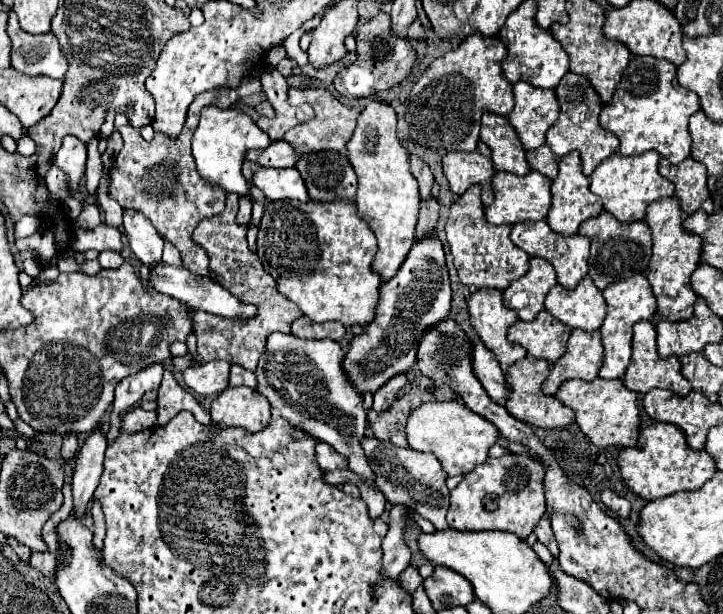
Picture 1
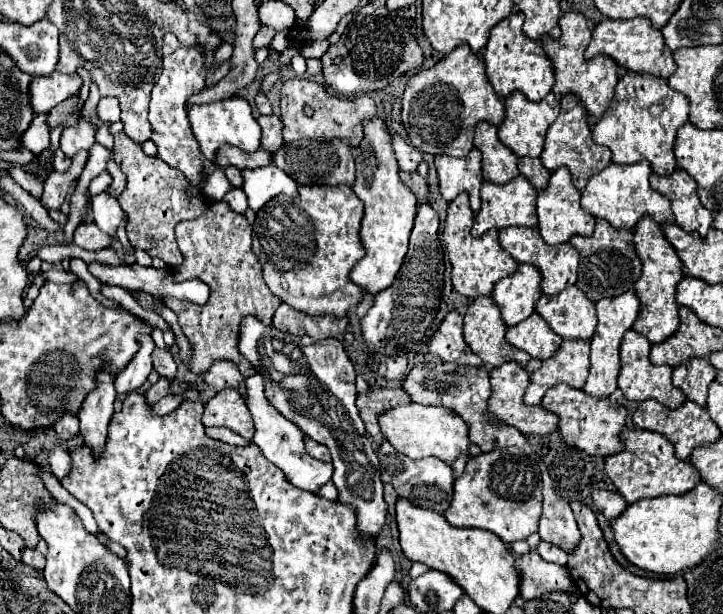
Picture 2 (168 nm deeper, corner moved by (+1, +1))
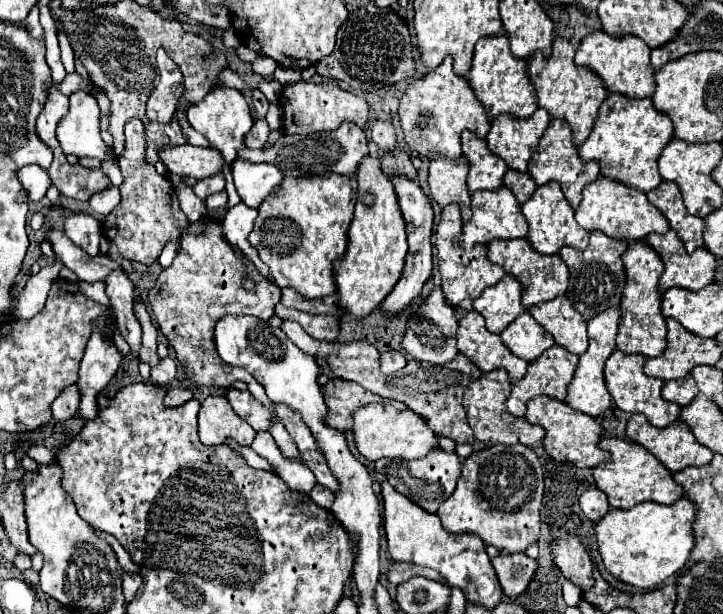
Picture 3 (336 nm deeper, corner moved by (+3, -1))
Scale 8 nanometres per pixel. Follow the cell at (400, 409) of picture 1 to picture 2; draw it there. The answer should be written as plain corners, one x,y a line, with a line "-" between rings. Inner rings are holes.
371,384
367,392
357,394
355,406
359,410
359,416
361,416
363,424
365,424
367,434
373,438
375,444
383,442
383,434
379,432
379,422
377,422
379,414
389,410
389,408
407,404
407,402
411,402
411,400
409,400
409,396
403,390
389,388
389,386
377,388
377,384

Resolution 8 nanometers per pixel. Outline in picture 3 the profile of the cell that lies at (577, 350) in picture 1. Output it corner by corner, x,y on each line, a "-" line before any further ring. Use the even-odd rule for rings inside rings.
551,346
549,350
545,350
537,360
529,362
529,368
527,368
527,374
517,380
511,388
511,396
507,398
507,410
515,416
523,416
525,414
525,408
527,408
527,402
539,394
547,394
551,398
557,398
557,400
563,400
565,394
567,394
567,386
569,382
573,380
575,376
575,370
577,370
577,364
579,364
579,356
577,354
571,354
569,350
561,348
561,346

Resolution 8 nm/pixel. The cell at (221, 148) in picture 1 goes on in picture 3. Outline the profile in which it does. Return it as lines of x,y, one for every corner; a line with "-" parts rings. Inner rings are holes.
215,86
201,102
193,104
189,110
187,110
187,118
191,122
191,126
201,132
209,144
217,150
221,150
223,158
225,158
225,166
223,166
223,175
225,176
226,186
225,190
228,194
228,203
226,209
219,213
217,211
207,211
207,215
211,218
218,218
219,222
222,221
227,210
232,208
239,202
241,198
238,195
235,185
233,183
233,178
231,174
230,165
237,158
237,150
245,148
245,134
251,130
253,126
253,118
251,118
251,110
249,110
249,104
247,100
243,98
243,94
239,90
233,90
233,88
223,88
223,86

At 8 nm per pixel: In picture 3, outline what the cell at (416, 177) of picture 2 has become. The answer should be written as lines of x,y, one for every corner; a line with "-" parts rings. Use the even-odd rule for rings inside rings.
401,152
401,154
383,154
381,156
381,166
387,176
403,176
409,180
417,178
417,170
411,164
411,158

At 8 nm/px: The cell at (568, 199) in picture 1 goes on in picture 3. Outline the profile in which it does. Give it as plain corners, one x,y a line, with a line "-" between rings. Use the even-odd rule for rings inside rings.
547,182
543,186
539,186
537,192
533,192
533,196
521,206
523,216
529,222
529,234
527,240
531,242
531,246
539,252
539,254
555,254
559,252
563,246
573,246
577,250
585,250
587,242
589,242
589,232
585,228
581,228
575,222
573,216
573,208
567,202
567,198
561,192
561,186
557,182

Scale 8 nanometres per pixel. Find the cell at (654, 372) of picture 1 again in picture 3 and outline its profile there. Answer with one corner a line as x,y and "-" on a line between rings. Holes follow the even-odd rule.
615,350
605,364
605,382
607,382
609,394
613,396
613,402
617,408
621,408
625,412
641,412
647,416
649,422
653,422
653,426
665,428
679,418
681,406
677,406
675,402
667,402
661,396
663,380
647,376
643,372
643,364
645,364
643,354
625,354
621,350

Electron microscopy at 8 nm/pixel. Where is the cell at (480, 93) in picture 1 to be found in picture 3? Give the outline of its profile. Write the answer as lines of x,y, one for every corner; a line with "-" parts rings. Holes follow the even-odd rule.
447,56
433,72
427,72
423,78
407,86
401,98
399,118
401,118
405,142
429,160
437,156
447,156
447,158
463,156
461,140
459,140
461,132
469,128
479,138
485,138
491,128
491,120
483,104
477,100
477,96
469,88
469,82
463,76
453,72
451,56

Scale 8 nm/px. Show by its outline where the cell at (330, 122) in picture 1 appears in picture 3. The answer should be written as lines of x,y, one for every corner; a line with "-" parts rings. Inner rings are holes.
297,82
285,86
281,92
281,108
283,108
283,130
287,134
313,134
321,130
337,130
343,122
353,122
359,128
369,124
369,104
347,92
341,90
337,84
315,84
315,82

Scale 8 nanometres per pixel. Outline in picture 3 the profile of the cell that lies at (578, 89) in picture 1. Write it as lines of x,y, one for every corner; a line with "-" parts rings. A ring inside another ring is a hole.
553,118
549,122
549,128
545,130
537,150
533,152
533,158
529,160
529,174
533,176
533,180
541,186
545,182
559,182
561,188
563,188
563,194
565,198
569,200
569,204
573,208
579,206
581,202
581,190
599,178
601,170
599,170
599,162
593,160
593,162
585,162
579,158
579,152
577,152
577,146
573,146
573,132
571,132
571,126
569,122
561,120
561,118

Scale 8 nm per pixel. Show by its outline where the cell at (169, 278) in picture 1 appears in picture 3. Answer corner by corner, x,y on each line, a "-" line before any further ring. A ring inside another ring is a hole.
49,230
47,240
53,244
57,258
63,260
63,264
69,270
73,270
79,280
99,282
99,280
105,280
113,270
121,268
111,256
99,254
93,258
93,256
85,254
85,250
81,250
73,242
69,242
69,238
63,234
63,230

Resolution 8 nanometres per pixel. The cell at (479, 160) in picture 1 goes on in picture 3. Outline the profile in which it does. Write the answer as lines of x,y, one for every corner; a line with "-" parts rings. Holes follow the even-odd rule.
461,156
461,160
447,160
435,158
429,166
429,188
431,198
439,206
447,206
457,202
461,206
463,222
471,218
471,194
467,190
467,174
469,174
469,160

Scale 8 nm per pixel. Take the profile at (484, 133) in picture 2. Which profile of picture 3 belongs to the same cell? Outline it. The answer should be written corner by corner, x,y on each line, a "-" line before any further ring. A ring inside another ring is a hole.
463,130
461,144
463,144
463,156
467,156
467,160
471,162
471,170
467,176
469,192
483,190
483,188
485,190
501,188
503,176
507,172
505,160
491,154
487,142
471,134
471,130

